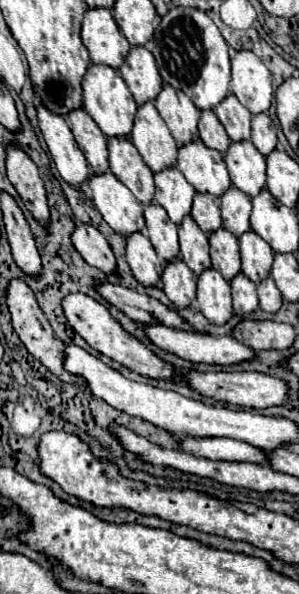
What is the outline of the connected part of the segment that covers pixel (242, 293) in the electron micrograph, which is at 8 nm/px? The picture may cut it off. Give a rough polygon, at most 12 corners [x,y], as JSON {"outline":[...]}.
{"outline":[[244,273],[230,281],[234,313],[258,309],[256,285]]}

